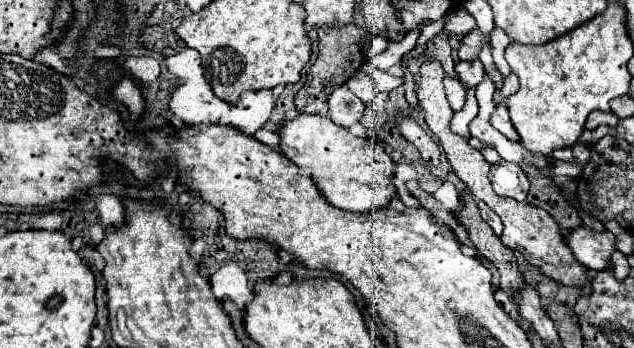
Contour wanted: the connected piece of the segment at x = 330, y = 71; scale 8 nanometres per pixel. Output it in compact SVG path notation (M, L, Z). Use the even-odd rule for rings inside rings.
M354 23L342 25L342 27L320 27L318 31L320 37L320 53L316 63L308 69L310 79L302 85L302 89L296 93L296 109L298 113L316 113L316 115L326 115L328 113L328 97L336 89L336 85L344 85L364 63L364 51L358 45L360 39L366 37L366 31Z

